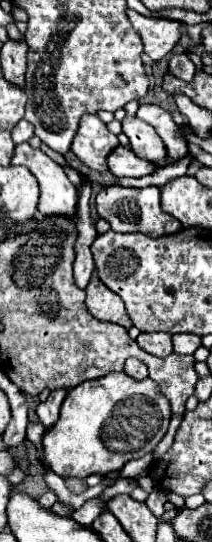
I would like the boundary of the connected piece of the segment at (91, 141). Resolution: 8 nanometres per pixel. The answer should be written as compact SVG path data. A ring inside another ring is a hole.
M84 115L80 121L80 129L74 137L72 151L90 169L108 171L106 157L118 145L120 145L118 137L108 131L106 123L98 115Z

